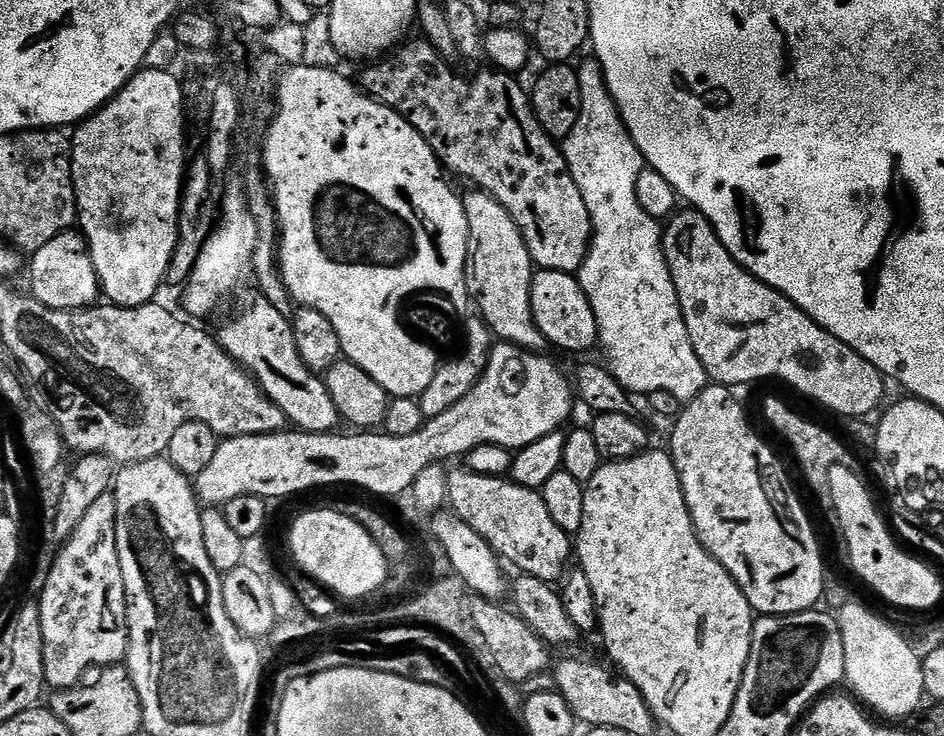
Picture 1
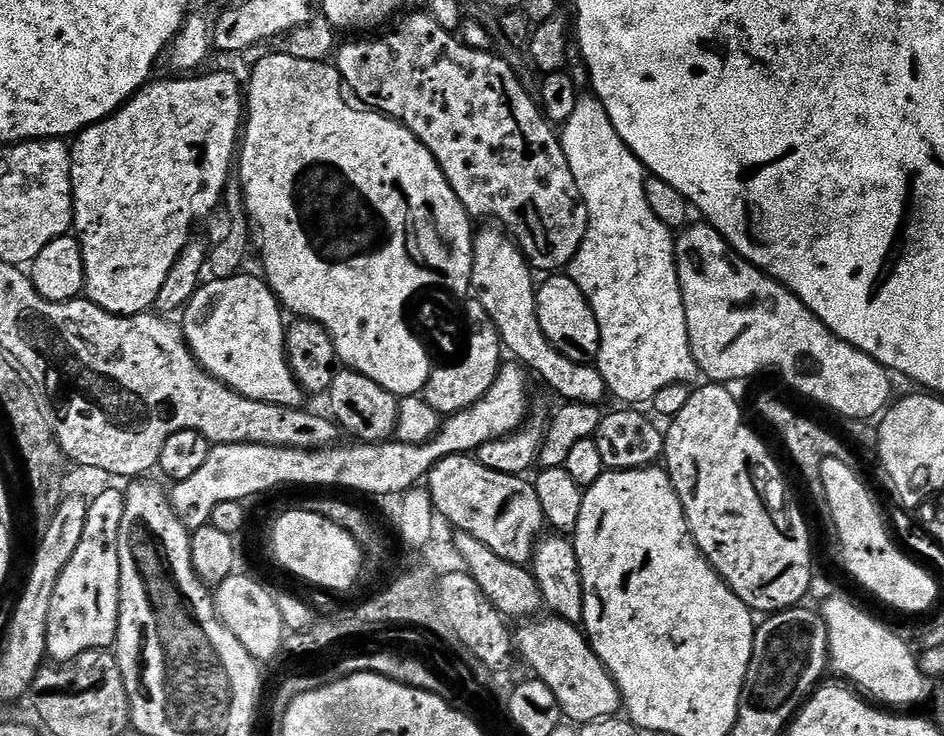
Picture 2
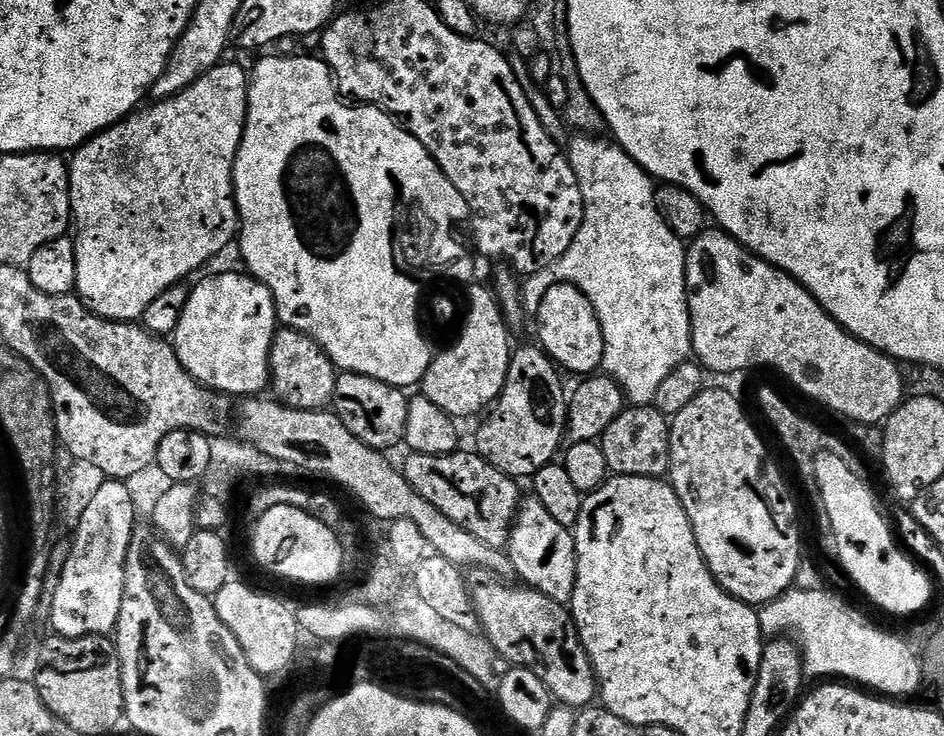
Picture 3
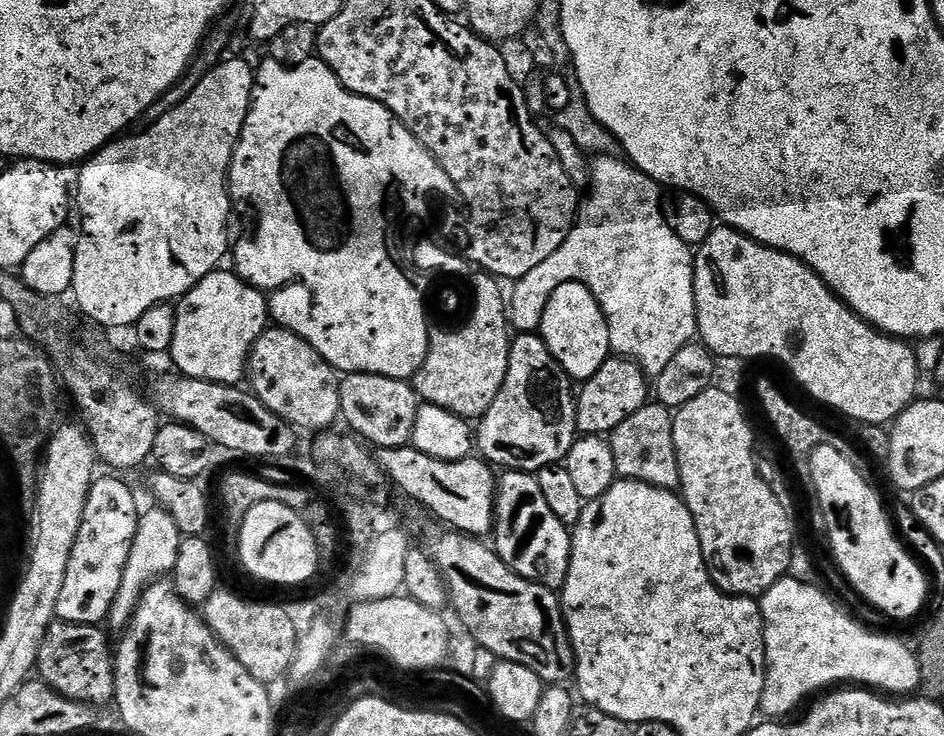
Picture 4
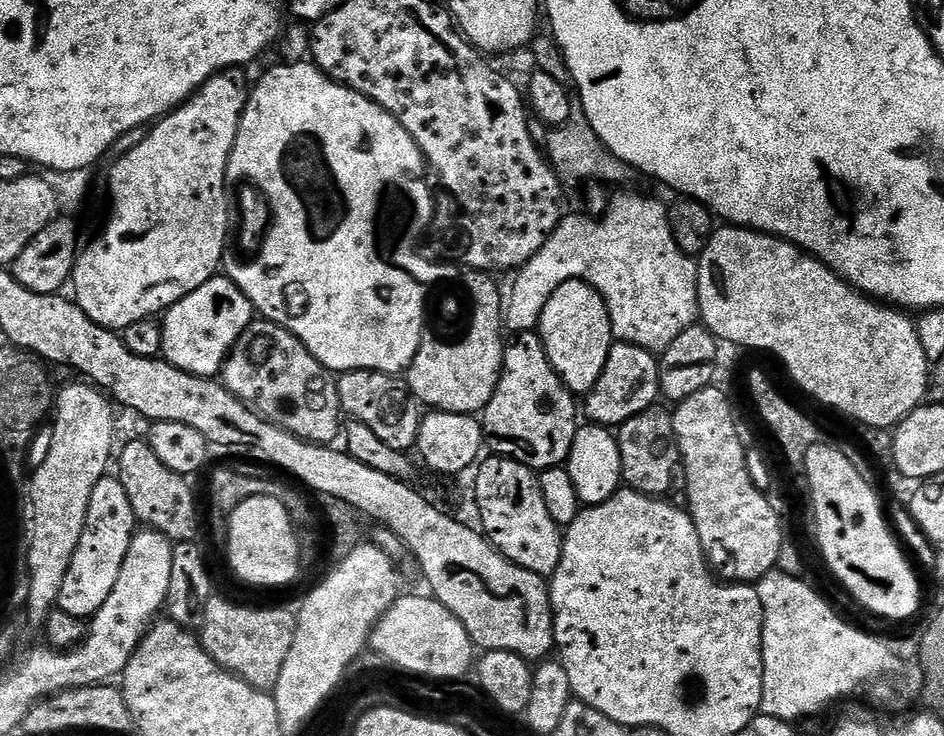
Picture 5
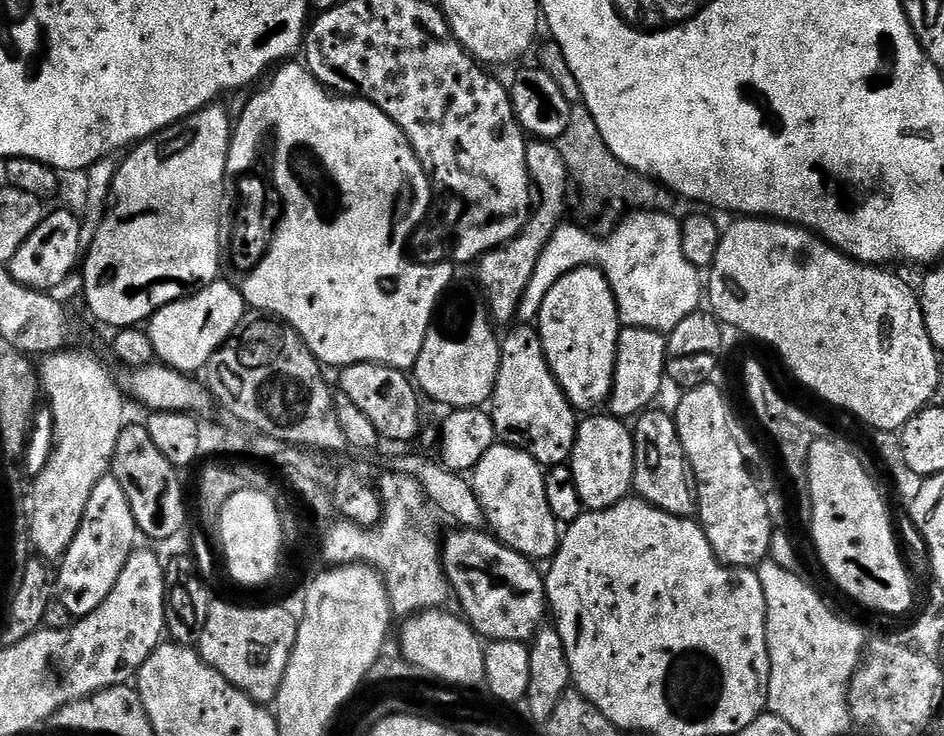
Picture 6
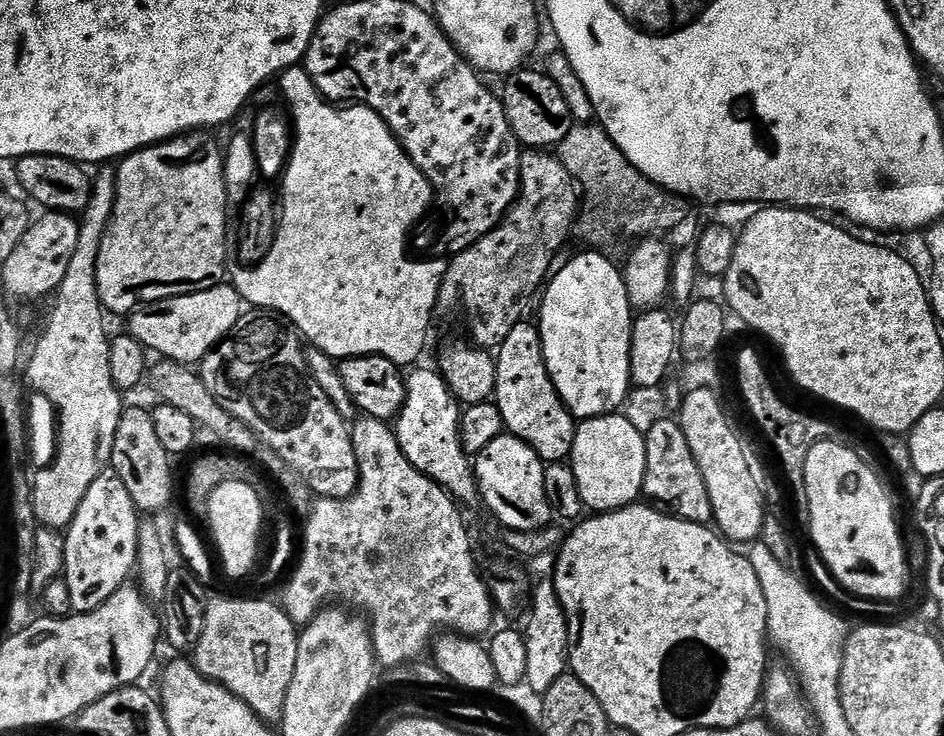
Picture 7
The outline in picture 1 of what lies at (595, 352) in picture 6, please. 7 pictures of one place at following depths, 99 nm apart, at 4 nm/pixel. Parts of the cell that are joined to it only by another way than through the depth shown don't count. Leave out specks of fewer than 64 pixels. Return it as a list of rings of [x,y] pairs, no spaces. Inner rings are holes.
[[[540,270],[533,275],[532,318],[541,336],[548,340],[553,349],[584,352],[587,348],[597,347],[596,324],[591,306],[573,273]]]

